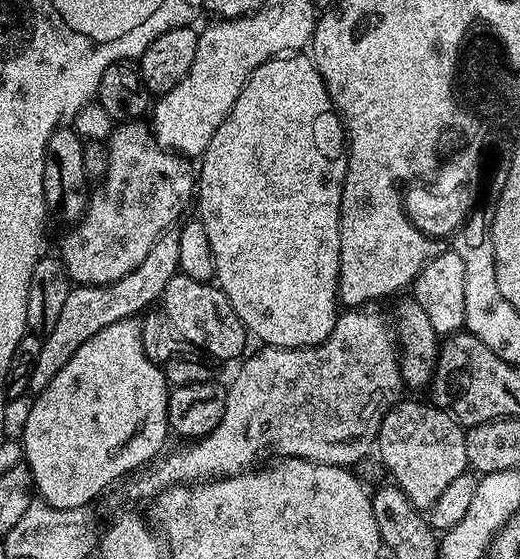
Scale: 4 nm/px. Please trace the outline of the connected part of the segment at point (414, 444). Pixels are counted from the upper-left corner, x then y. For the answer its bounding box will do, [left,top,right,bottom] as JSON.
[376,400,467,511]

